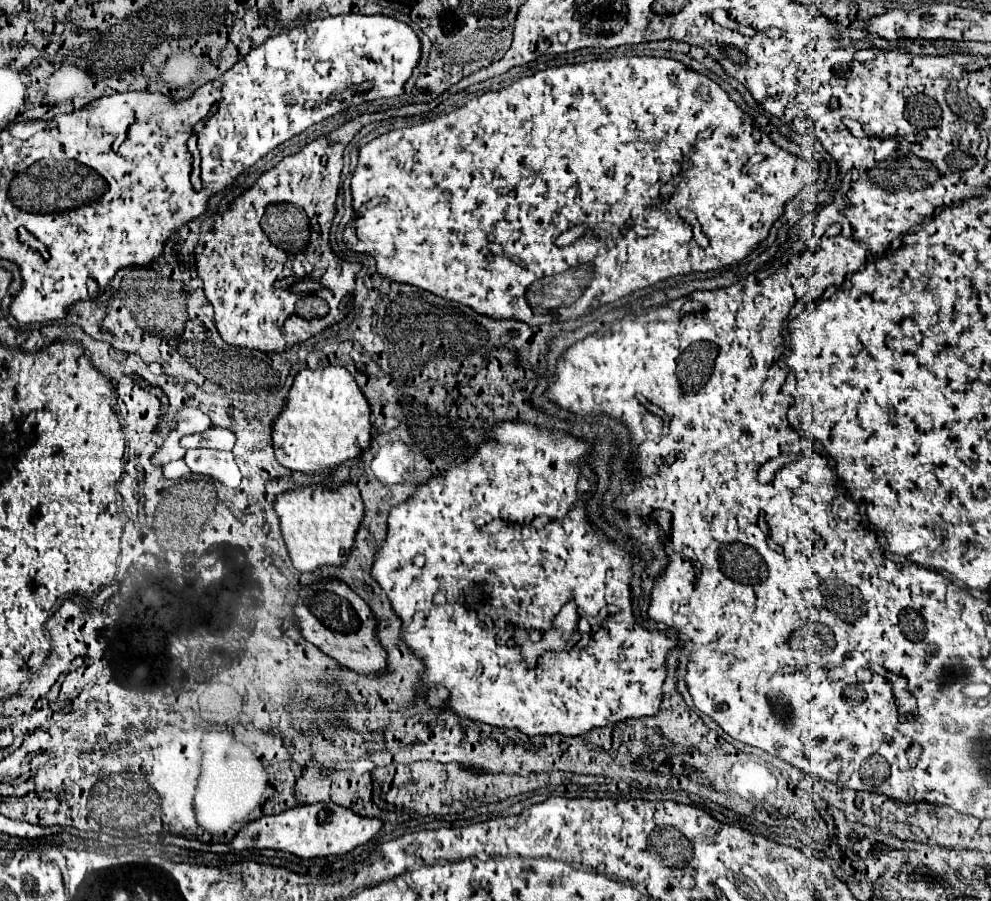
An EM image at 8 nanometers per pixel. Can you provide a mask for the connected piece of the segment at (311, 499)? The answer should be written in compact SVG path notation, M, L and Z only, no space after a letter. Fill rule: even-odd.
M345 484L339 492L305 488L277 496L275 512L281 520L283 540L289 548L293 566L299 572L315 572L321 566L343 566L347 562L355 532L363 520L363 500L357 486L351 484Z

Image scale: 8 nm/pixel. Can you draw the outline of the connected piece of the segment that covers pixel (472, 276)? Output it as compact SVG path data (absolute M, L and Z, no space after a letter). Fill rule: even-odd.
M649 56L612 57L611 60L594 59L585 62L585 64L567 64L567 66L555 66L555 68L541 70L541 72L537 72L533 76L527 76L527 78L521 78L515 84L505 86L505 88L501 88L497 92L487 92L487 94L483 94L479 98L473 98L465 106L461 106L461 108L457 108L457 110L453 110L449 114L437 116L435 120L429 120L425 124L417 124L417 126L411 126L411 128L401 128L401 130L387 132L387 134L371 140L369 144L365 144L359 150L359 164L357 164L357 168L353 172L353 178L351 178L355 218L353 218L351 226L345 228L343 238L345 238L347 248L351 248L351 250L355 248L355 252L371 254L377 260L379 274L387 276L389 280L407 282L407 284L425 288L425 290L429 290L429 292L433 292L437 296L457 300L457 302L473 308L473 310L477 310L479 314L485 314L485 316L491 316L491 318L517 318L517 320L527 322L529 326L535 326L535 324L543 324L543 322L551 320L551 318L539 320L537 314L533 314L531 306L527 304L525 292L527 292L527 288L535 280L539 280L543 276L551 276L551 274L563 272L567 268L575 268L577 264L583 264L583 262L591 262L595 266L591 284L587 286L587 290L581 294L581 298L573 306L563 308L563 310L573 310L573 312L563 312L563 316L571 314L571 318L575 318L575 316L581 316L581 314L587 314L587 312L599 308L601 304L615 302L617 298L627 296L629 292L635 292L639 288L651 286L651 284L655 284L659 280L665 280L665 278L671 278L671 276L677 276L677 274L707 272L707 270L717 270L717 268L727 266L727 264L735 264L735 262L743 260L757 246L757 242L761 242L769 234L769 228L779 218L779 214L783 212L785 202L789 202L807 184L815 184L817 176L819 176L817 160L813 160L813 158L807 158L807 160L795 158L793 154L789 154L783 148L775 146L765 134L757 142L753 138L753 122L751 122L751 118L741 108L737 108L737 104L727 96L727 92L721 90L719 84L715 84L711 78L707 78L707 76L687 68L687 66L683 66L681 62L669 58ZM631 142L635 142L635 148L639 148L639 152L635 152L635 156L631 156L629 148L627 148ZM571 144L581 144L583 150L575 152ZM685 154L690 155L690 166L683 172L684 177L677 186L677 192L668 196L663 204L659 204L657 198L659 198L661 186L681 172ZM755 154L761 154L763 160L747 164L749 158L755 156ZM581 220L587 220L587 224L595 226L595 228L591 228L577 242L562 248L555 246L554 242L551 242L553 238L556 239L562 234L563 229L569 229L571 226L578 225ZM489 244L499 244L501 246L501 254L493 254L493 250L489 250Z

